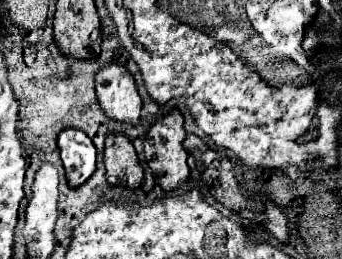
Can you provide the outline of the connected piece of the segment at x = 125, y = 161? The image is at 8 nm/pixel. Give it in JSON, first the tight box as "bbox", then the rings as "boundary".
{"bbox":[104,134,144,188],"boundary":[[[108,134],[104,144],[104,166],[108,184],[120,188],[138,188],[144,172],[132,142],[124,134]]]}

